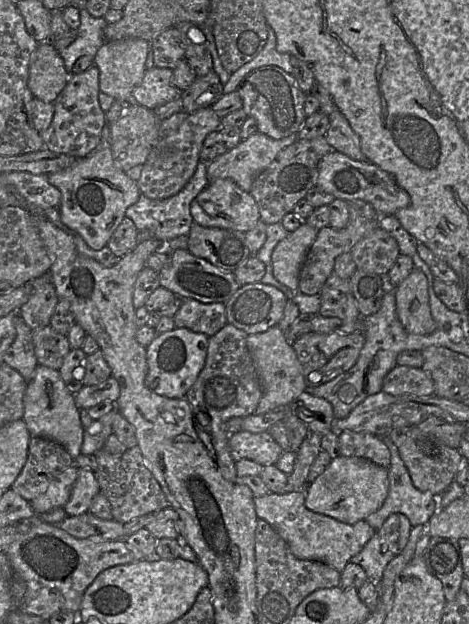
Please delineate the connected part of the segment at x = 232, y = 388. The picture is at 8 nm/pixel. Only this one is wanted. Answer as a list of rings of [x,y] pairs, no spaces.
[[[229,323],[215,335],[210,336],[204,367],[185,396],[191,405],[199,438],[222,476],[232,483],[236,483],[237,474],[235,461],[230,455],[230,436],[225,430],[225,423],[232,417],[254,414],[263,395],[261,381],[247,348],[247,337],[248,334],[245,331]]]

